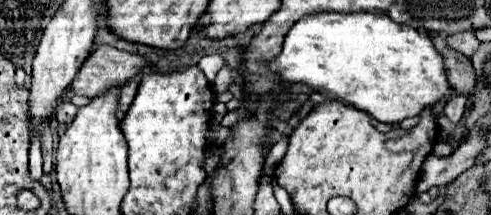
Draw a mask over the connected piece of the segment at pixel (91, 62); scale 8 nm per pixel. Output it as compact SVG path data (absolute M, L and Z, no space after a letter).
M100 45L80 67L70 91L74 95L96 97L102 89L106 89L106 85L124 85L144 67L146 61L142 57L110 45Z

